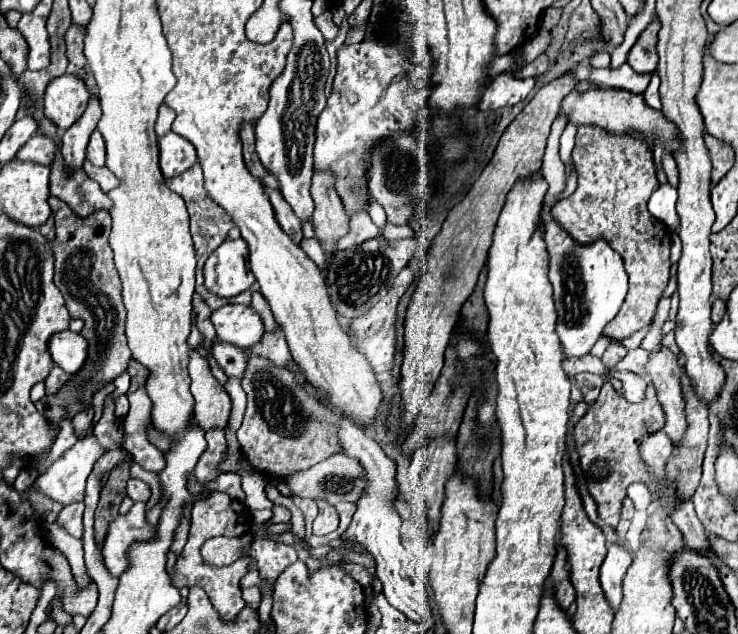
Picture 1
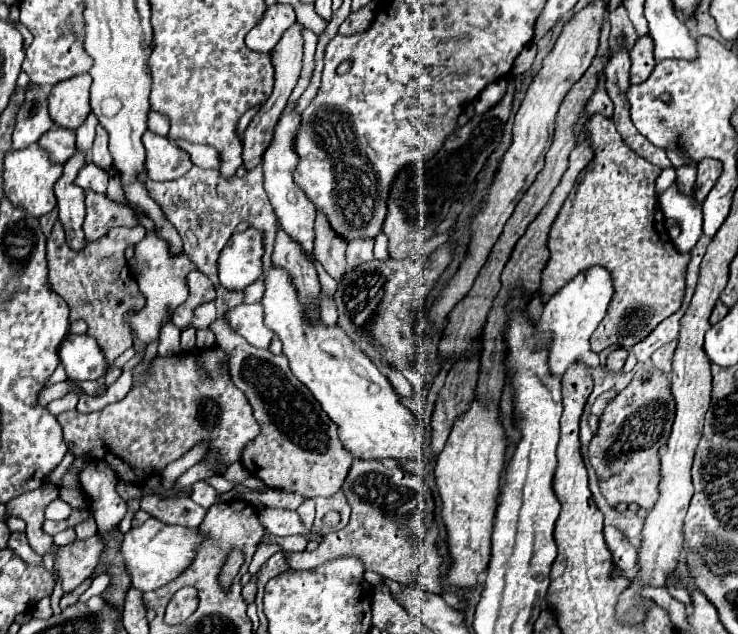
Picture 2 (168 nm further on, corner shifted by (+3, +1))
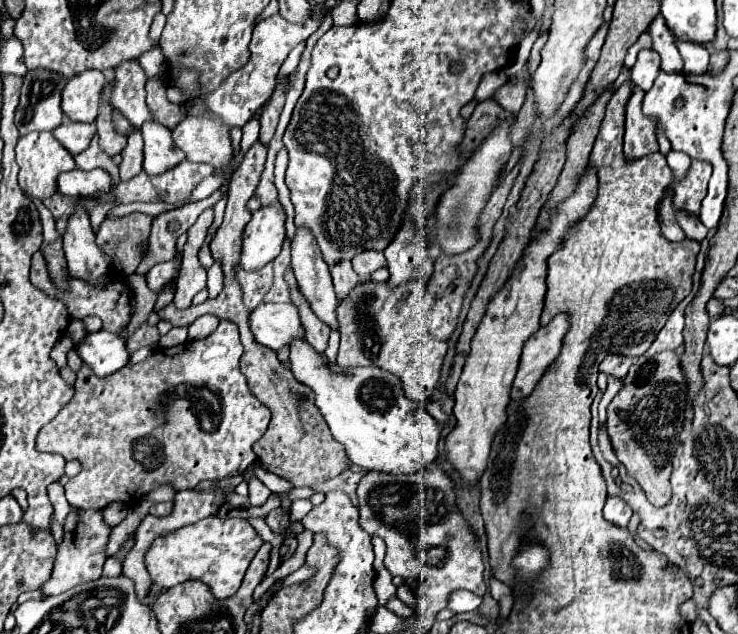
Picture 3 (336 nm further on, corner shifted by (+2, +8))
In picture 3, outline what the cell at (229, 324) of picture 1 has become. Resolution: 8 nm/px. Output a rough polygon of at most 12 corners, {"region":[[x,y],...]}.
{"region":[[263,303],[251,311],[255,339],[281,351],[305,339],[299,309]]}

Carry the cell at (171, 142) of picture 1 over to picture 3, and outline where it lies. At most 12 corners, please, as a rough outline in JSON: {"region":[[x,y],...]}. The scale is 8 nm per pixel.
{"region":[[157,121],[141,127],[145,173],[161,175],[185,159],[171,131]]}

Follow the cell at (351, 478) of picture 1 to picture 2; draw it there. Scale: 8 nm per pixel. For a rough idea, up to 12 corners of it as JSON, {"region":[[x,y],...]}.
{"region":[[354,458],[344,530],[292,568],[356,556],[442,592],[434,500],[422,478]]}

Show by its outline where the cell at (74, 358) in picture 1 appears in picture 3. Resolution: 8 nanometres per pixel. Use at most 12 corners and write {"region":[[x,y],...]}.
{"region":[[109,331],[89,333],[77,353],[99,377],[123,369],[127,341]]}

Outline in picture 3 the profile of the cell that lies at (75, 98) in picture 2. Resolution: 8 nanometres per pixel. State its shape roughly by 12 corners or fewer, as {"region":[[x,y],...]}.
{"region":[[87,71],[67,81],[63,113],[93,123],[105,75]]}

